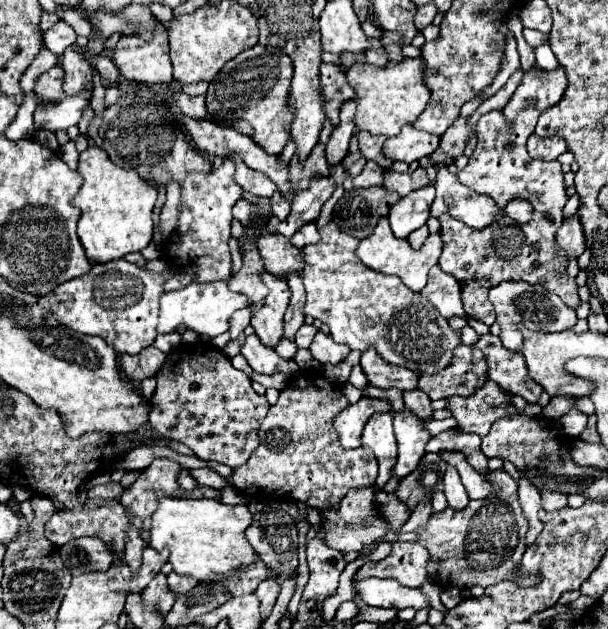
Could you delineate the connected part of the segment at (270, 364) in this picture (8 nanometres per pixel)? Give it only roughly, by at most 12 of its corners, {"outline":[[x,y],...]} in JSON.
{"outline":[[249,335],[241,347],[255,373],[299,373],[295,361],[287,361]]}

